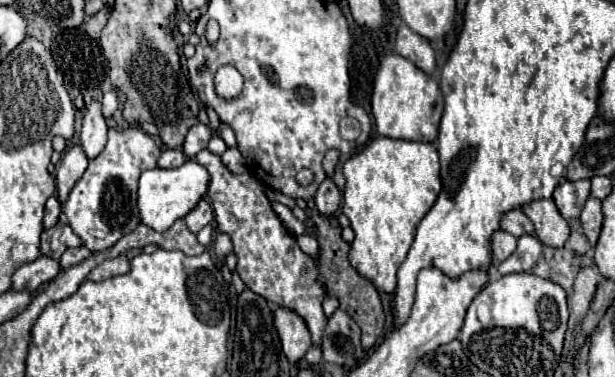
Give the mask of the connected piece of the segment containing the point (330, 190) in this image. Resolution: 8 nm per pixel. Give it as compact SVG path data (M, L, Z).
M326 179L324 183L320 183L314 199L316 199L316 207L318 207L318 211L322 215L334 215L338 211L338 207L340 207L342 193L332 183L332 179Z

